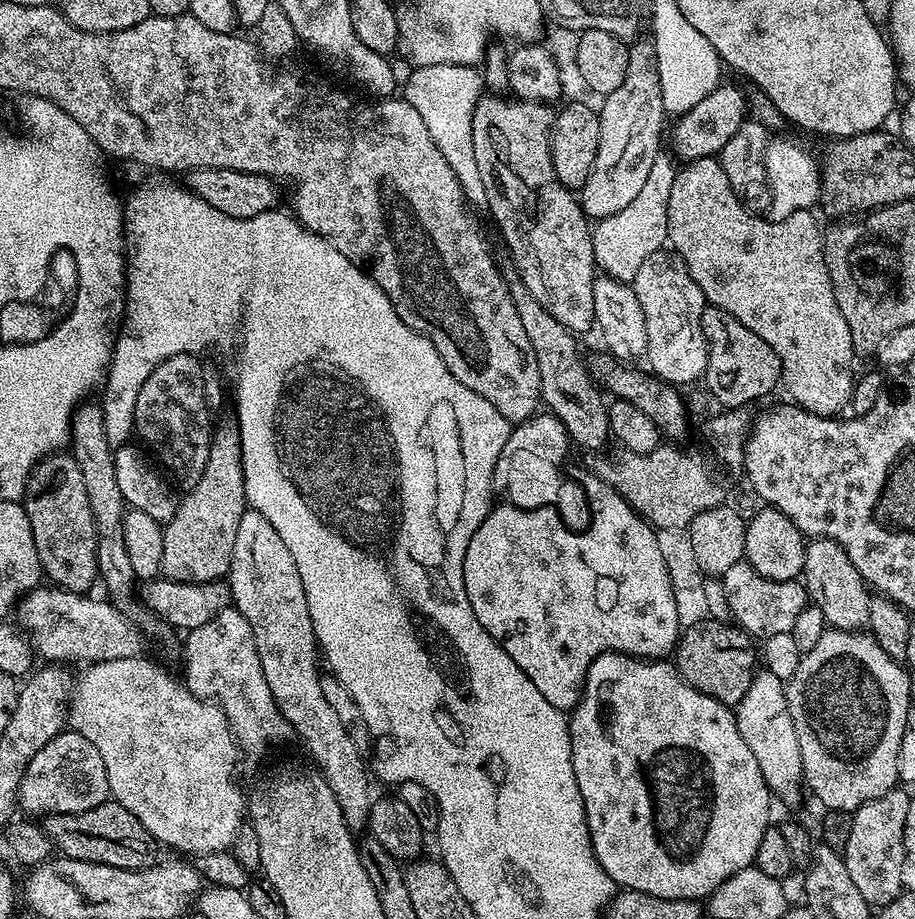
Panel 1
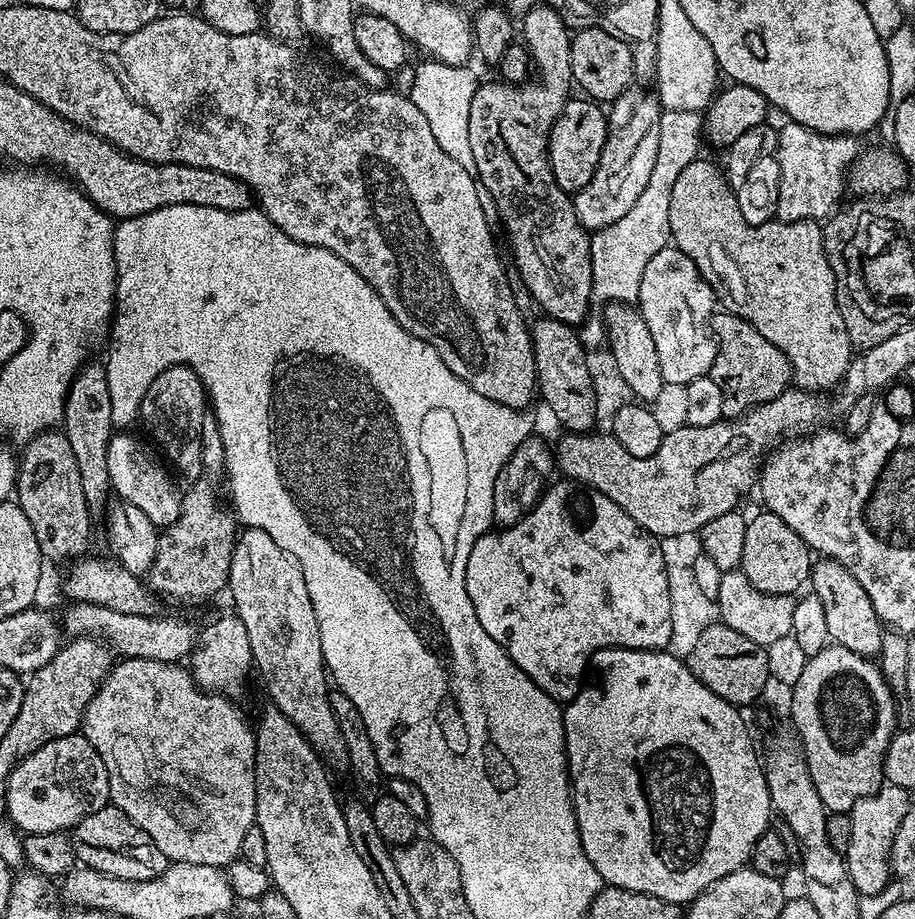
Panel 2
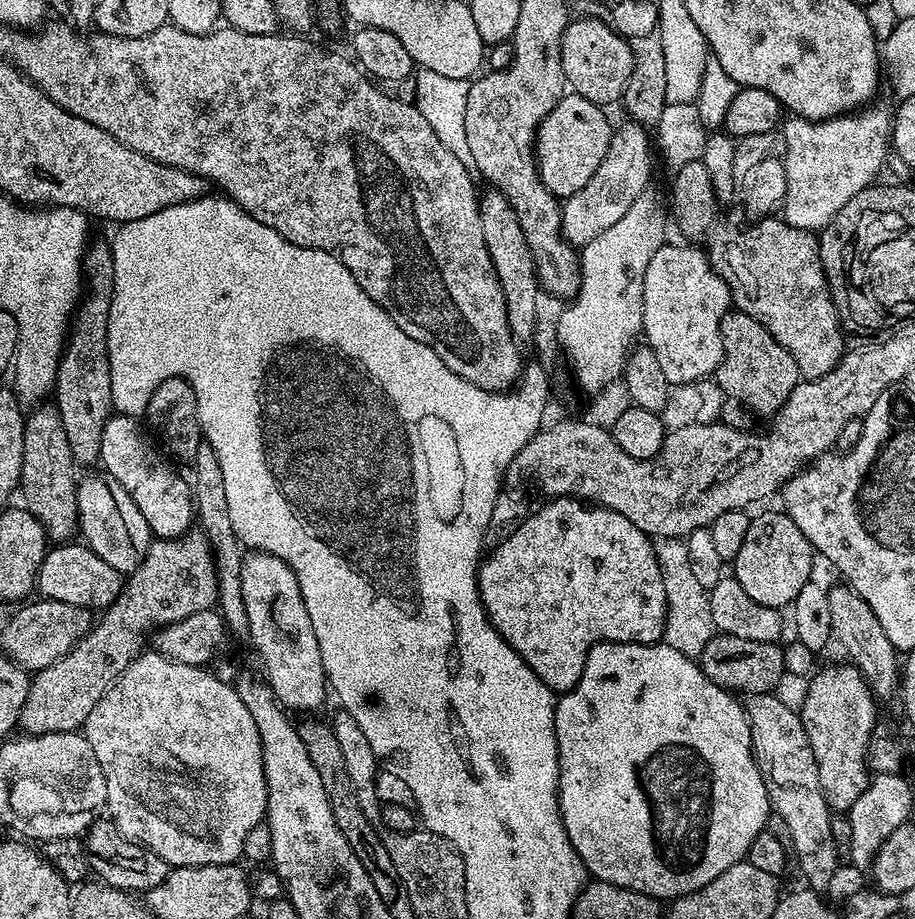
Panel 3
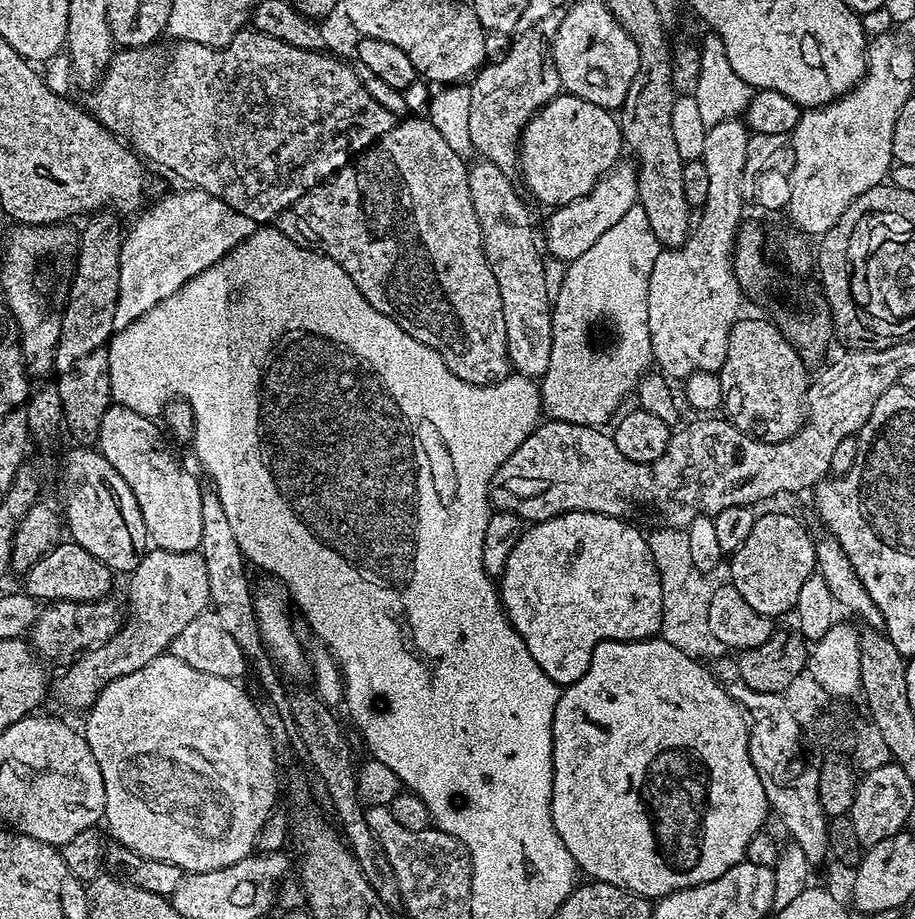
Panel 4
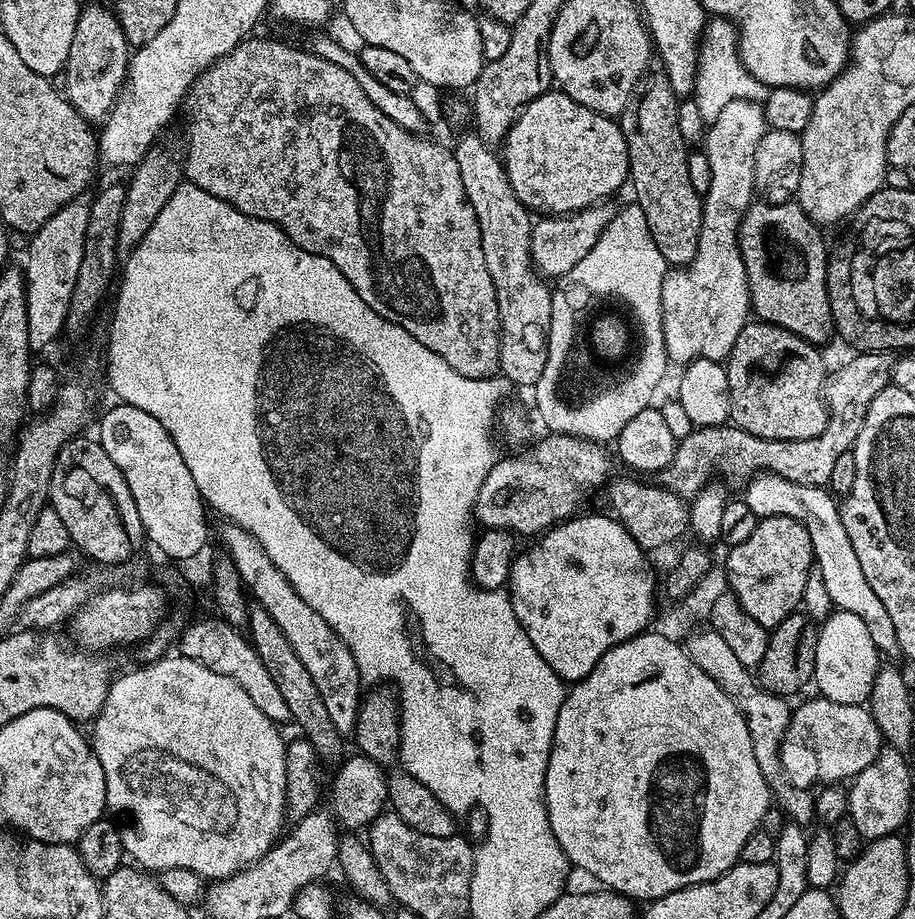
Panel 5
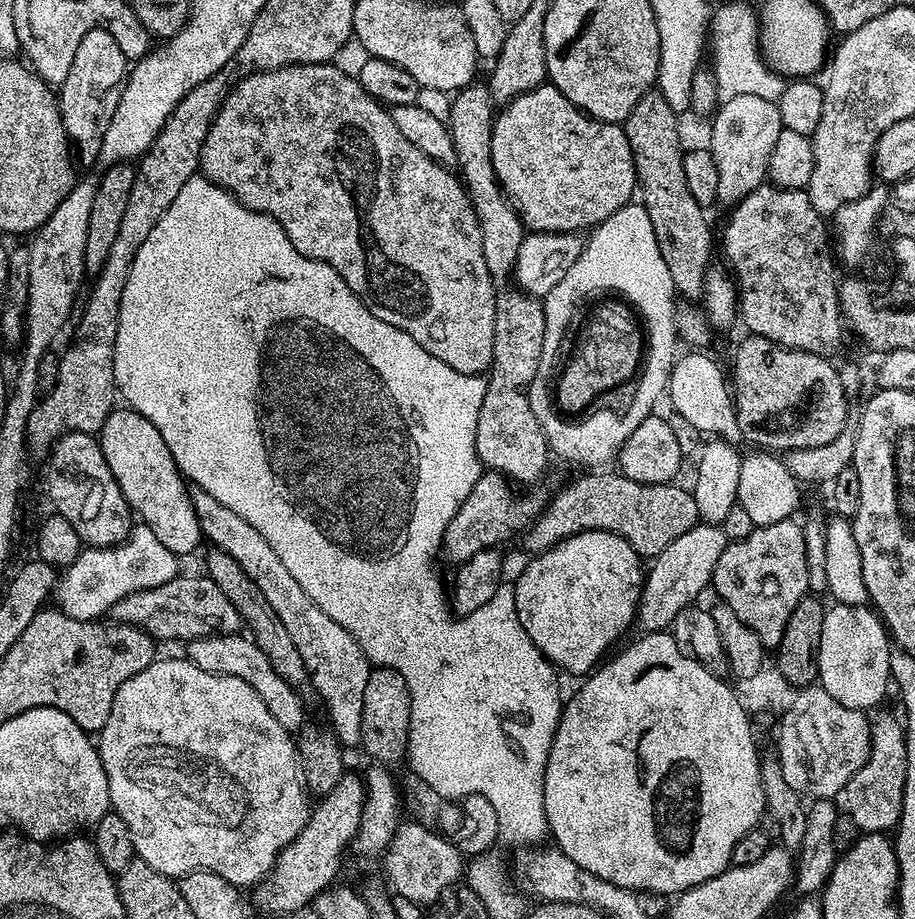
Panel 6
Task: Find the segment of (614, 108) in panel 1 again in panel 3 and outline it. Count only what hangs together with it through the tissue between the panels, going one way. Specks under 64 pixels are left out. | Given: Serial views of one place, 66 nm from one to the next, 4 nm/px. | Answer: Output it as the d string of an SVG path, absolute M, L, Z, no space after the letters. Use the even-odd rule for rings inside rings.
M627 123L621 128L619 125L613 131L610 150L606 150L606 158L602 158L602 166L598 166L598 170L594 170L594 178L590 178L590 182L586 182L586 186L582 186L582 190L578 190L573 196L567 197L563 201L560 229L564 231L564 239L573 246L583 246L594 242L594 238L598 238L598 234L602 234L602 230L614 226L614 222L618 222L618 218L622 218L622 214L626 214L626 210L630 210L630 206L634 206L634 202L649 187L648 179L652 176L652 148L654 152L649 129L639 123Z

